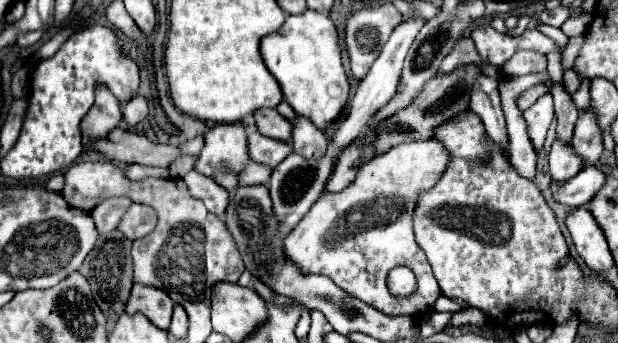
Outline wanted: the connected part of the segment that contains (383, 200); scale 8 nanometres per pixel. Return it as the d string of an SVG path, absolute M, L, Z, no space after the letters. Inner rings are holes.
M437 138L417 144L399 144L383 156L369 160L365 166L359 168L355 180L343 192L323 194L303 216L297 228L285 238L283 250L287 260L291 260L299 268L299 272L329 276L335 284L339 284L339 288L351 292L351 296L359 296L359 300L371 304L373 308L379 308L381 312L417 316L423 310L431 310L435 300L441 296L441 288L431 272L425 252L415 242L413 212L419 196L439 182L439 176L443 176L443 172L447 170L447 162L451 162L451 154L447 154L447 148L443 148ZM395 266L407 266L417 276L417 290L411 296L399 296L401 300L395 300L391 292L387 292L387 272L391 272L391 268Z

